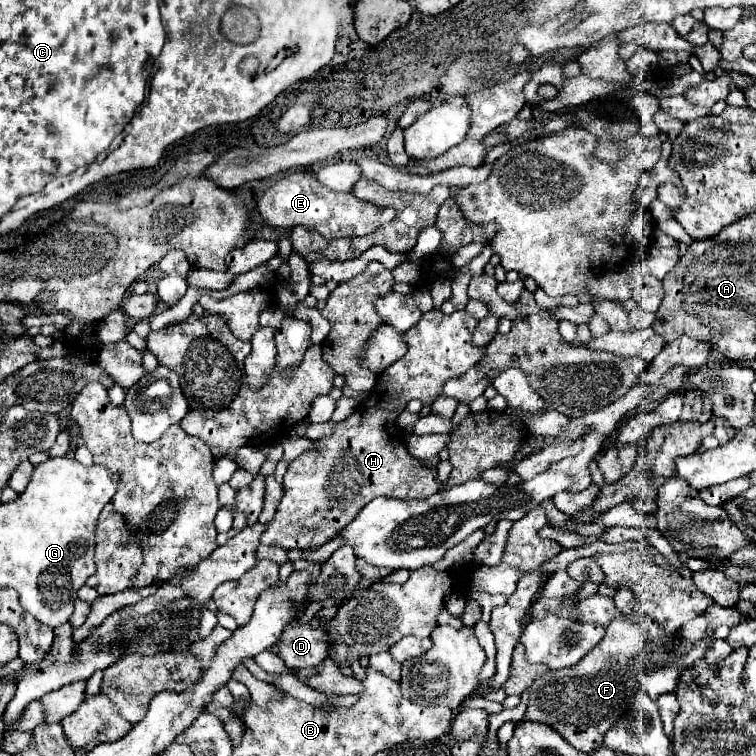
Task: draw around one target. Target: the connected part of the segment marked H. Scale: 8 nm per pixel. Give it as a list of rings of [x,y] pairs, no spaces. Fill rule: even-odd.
[[[433,309],[425,313],[415,327],[403,333],[409,347],[407,355],[377,377],[375,389],[367,395],[369,401],[359,403],[355,413],[335,423],[333,433],[319,439],[321,449],[309,449],[289,463],[283,481],[285,495],[275,519],[267,525],[267,545],[315,549],[347,527],[373,497],[425,499],[441,489],[437,471],[425,467],[425,461],[419,461],[407,451],[395,421],[411,399],[433,403],[449,379],[467,373],[467,369],[483,359],[485,349],[475,349],[475,345],[471,345],[475,325],[477,319],[467,311],[443,315]]]

